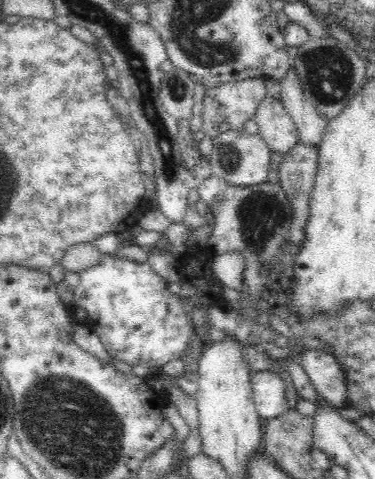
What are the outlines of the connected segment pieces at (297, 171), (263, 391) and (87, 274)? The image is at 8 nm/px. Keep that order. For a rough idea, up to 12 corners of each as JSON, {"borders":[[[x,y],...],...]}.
{"borders":[[[318,147],[283,154],[278,182],[292,205],[289,240],[304,240]],[[273,371],[250,375],[262,421],[288,410],[286,381]],[[114,255],[80,275],[75,307],[105,352],[150,370],[191,324],[150,266]]]}

